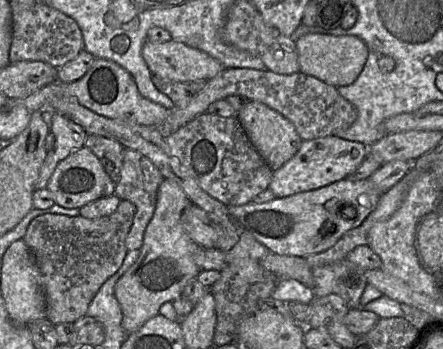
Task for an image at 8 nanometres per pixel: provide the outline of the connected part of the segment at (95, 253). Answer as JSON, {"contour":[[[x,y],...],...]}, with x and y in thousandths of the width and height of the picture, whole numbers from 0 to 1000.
{"contour":[[[271,573],[253,613],[226,625],[108,610],[65,639],[52,688],[90,785],[104,862],[102,905],[122,931],[167,926],[194,903],[230,814],[266,777],[289,725],[282,688],[305,607],[300,582]]]}

